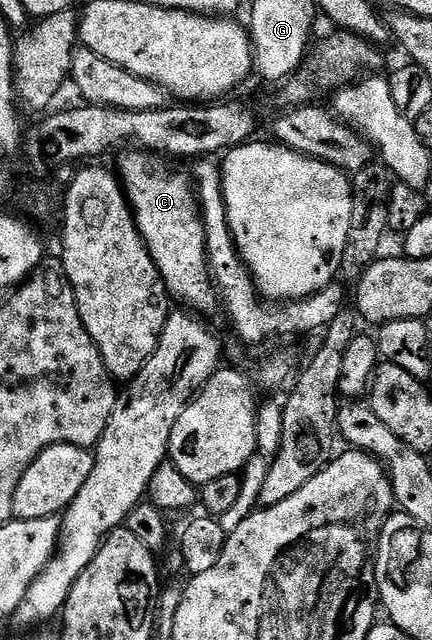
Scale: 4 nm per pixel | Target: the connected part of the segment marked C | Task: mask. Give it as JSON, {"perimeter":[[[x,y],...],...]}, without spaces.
{"perimeter":[[[129,150],[121,160],[119,179],[125,190],[125,198],[133,209],[133,220],[139,234],[159,270],[165,283],[165,290],[178,305],[184,306],[194,314],[209,318],[213,311],[218,311],[219,297],[217,285],[213,283],[209,272],[209,255],[205,245],[205,221],[201,218],[201,206],[197,199],[194,181],[185,172],[172,172],[160,155],[144,150]]]}

